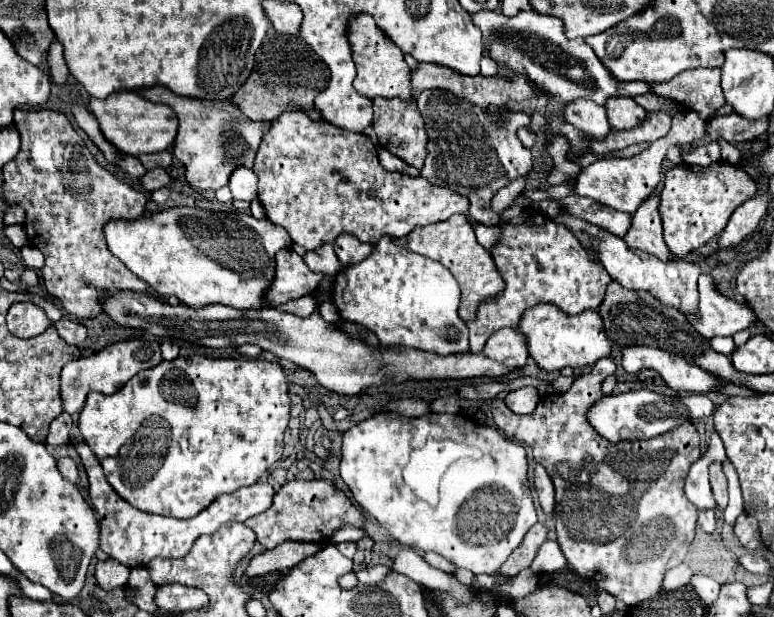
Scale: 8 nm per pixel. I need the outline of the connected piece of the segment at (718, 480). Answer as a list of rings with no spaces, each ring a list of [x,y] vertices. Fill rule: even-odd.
[[[719,461],[709,465],[709,475],[711,475],[711,487],[713,487],[715,501],[717,501],[717,509],[725,509],[725,505],[727,505],[727,477],[725,477]]]

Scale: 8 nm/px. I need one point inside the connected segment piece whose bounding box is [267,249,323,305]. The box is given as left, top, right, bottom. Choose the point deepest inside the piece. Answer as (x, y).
(293, 279)

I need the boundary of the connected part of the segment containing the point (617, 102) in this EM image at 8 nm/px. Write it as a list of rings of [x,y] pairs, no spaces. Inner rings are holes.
[[[619,97],[619,99],[607,99],[605,103],[607,119],[613,129],[633,129],[645,119],[645,109],[637,105],[631,97]]]

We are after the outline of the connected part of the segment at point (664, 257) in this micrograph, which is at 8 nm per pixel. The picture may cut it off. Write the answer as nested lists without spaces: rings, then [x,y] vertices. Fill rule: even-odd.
[[[651,195],[633,213],[631,229],[625,235],[625,243],[639,251],[647,251],[661,261],[669,261],[669,249],[663,241],[663,227],[659,217],[659,197]]]

